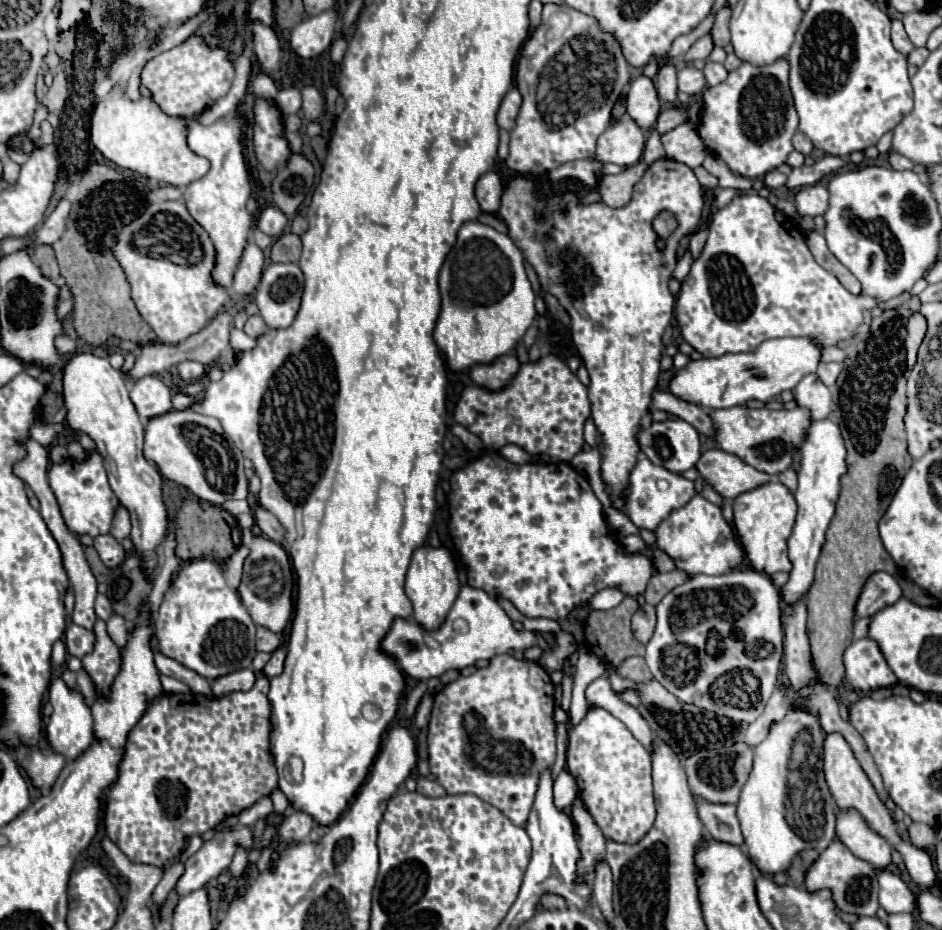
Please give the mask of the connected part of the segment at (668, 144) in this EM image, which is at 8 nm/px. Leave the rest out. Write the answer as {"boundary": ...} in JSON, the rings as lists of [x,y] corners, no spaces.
{"boundary":[[[679,126],[679,128],[663,134],[661,142],[665,146],[667,158],[683,162],[691,168],[701,166],[705,156],[709,154],[709,150],[703,144],[703,138],[695,130],[695,126]]]}

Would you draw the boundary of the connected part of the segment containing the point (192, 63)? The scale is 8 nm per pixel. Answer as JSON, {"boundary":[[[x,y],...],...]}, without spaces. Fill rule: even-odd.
{"boundary":[[[191,36],[189,40],[185,40],[181,46],[155,56],[145,66],[145,70],[141,74],[141,84],[147,86],[153,92],[153,100],[169,116],[193,116],[193,114],[205,112],[217,98],[221,98],[221,96],[227,94],[227,90],[231,88],[231,82],[233,82],[233,64],[227,60],[227,52],[221,50],[221,48],[209,50],[207,44],[201,38],[195,38],[195,36]]]}

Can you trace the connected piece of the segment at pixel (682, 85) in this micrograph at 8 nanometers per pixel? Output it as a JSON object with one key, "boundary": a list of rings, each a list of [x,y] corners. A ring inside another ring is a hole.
{"boundary":[[[685,66],[677,72],[677,82],[679,82],[679,90],[685,94],[701,94],[705,88],[705,78],[703,72],[693,68],[693,66]]]}

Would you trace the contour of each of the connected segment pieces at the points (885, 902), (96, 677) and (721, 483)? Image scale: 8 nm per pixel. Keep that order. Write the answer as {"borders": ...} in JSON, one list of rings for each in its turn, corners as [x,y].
{"borders":[[[[891,870],[879,872],[879,904],[887,914],[917,914],[917,898]]],[[[103,620],[95,622],[93,632],[95,632],[95,646],[93,646],[93,652],[89,652],[83,658],[83,668],[93,678],[97,692],[107,694],[113,678],[119,672],[119,648],[107,636]]],[[[719,448],[703,452],[697,462],[697,470],[707,484],[711,484],[721,496],[729,500],[735,500],[739,494],[763,486],[771,480],[767,472],[755,470],[735,454],[727,454]]]]}

